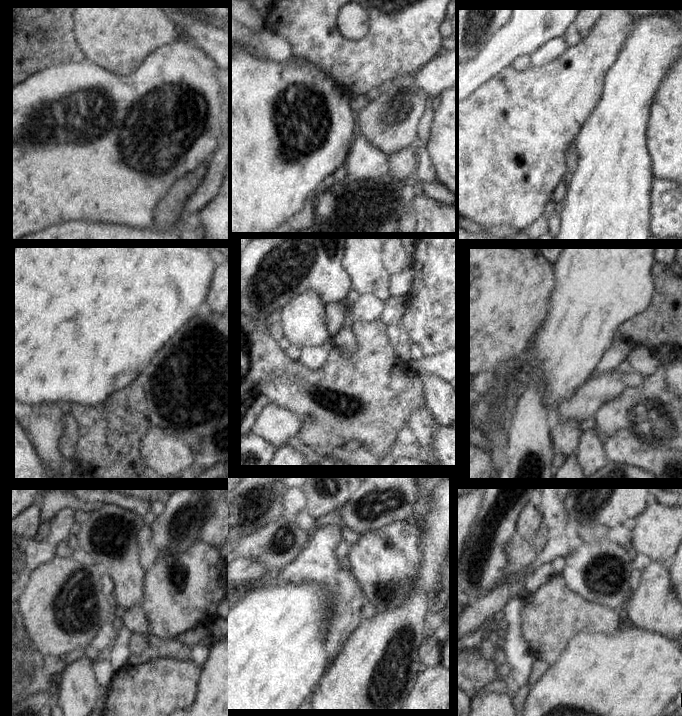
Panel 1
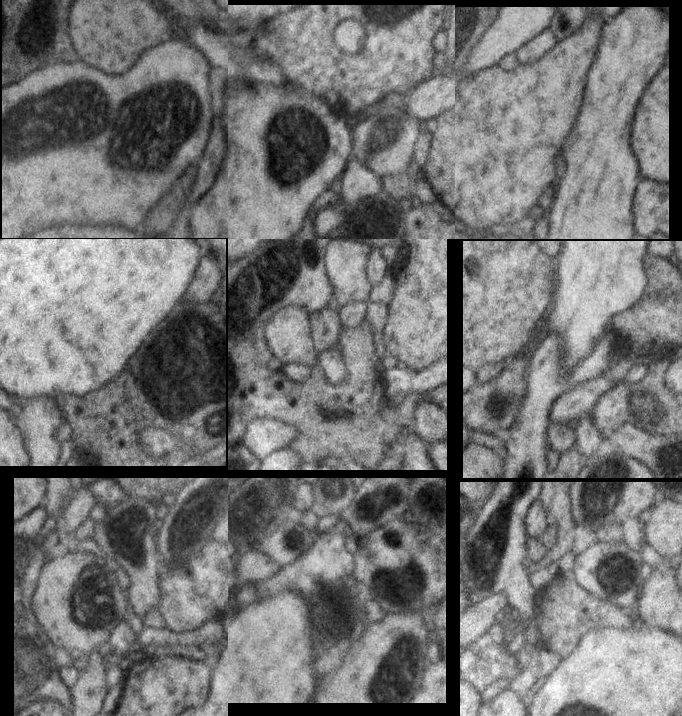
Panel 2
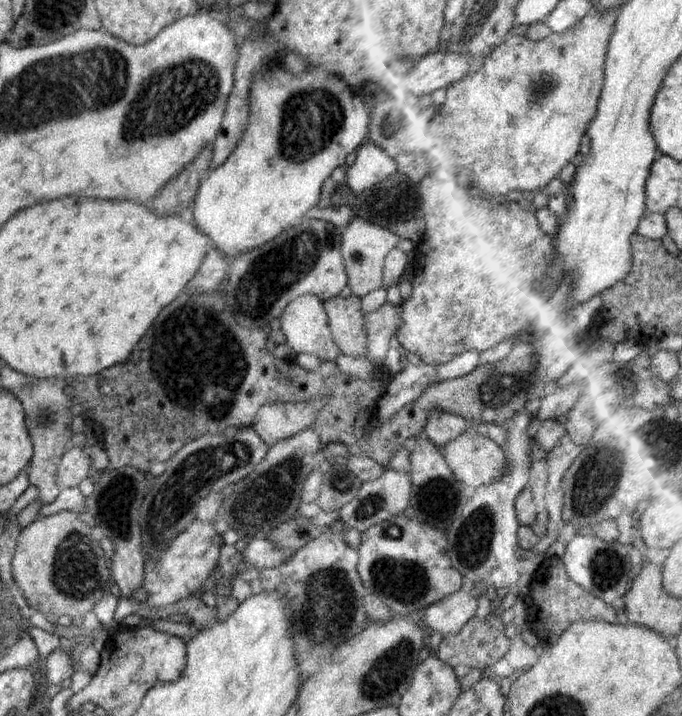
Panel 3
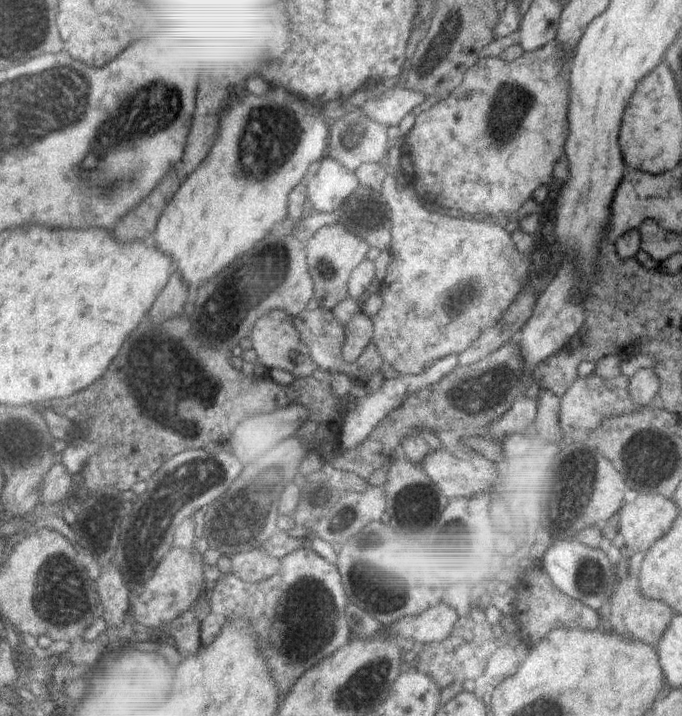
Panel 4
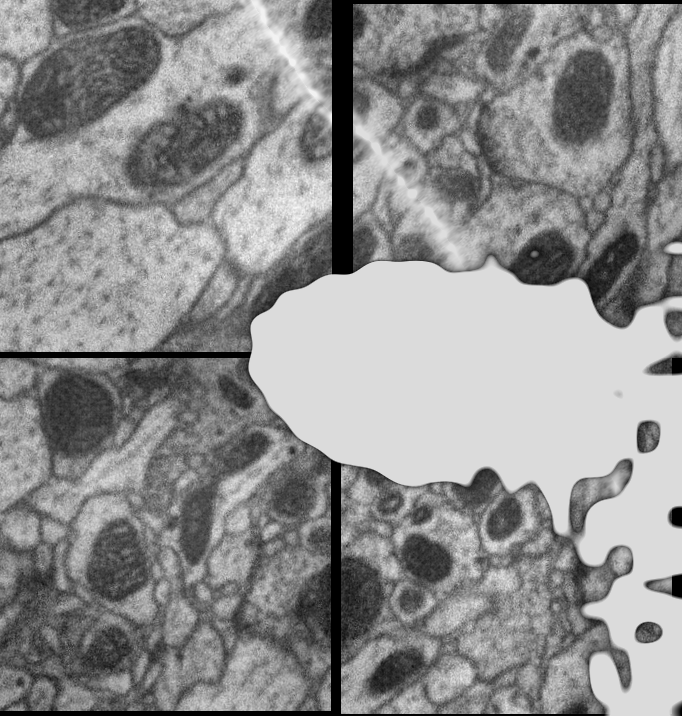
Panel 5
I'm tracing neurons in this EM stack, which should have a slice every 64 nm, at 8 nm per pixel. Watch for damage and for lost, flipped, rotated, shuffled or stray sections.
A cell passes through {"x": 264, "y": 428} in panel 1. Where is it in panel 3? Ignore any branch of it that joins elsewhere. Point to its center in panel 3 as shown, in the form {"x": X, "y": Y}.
{"x": 275, "y": 422}

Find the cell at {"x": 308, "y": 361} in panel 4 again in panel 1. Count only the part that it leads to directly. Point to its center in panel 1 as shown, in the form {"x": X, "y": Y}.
{"x": 305, "y": 320}

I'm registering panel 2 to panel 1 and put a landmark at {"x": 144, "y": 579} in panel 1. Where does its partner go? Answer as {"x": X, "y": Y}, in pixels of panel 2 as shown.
{"x": 153, "y": 573}

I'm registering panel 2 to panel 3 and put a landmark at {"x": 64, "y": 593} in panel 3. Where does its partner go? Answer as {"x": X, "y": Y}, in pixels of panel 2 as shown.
{"x": 89, "y": 628}

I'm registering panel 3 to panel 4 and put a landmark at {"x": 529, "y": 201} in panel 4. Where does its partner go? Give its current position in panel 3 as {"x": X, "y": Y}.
{"x": 557, "y": 184}

